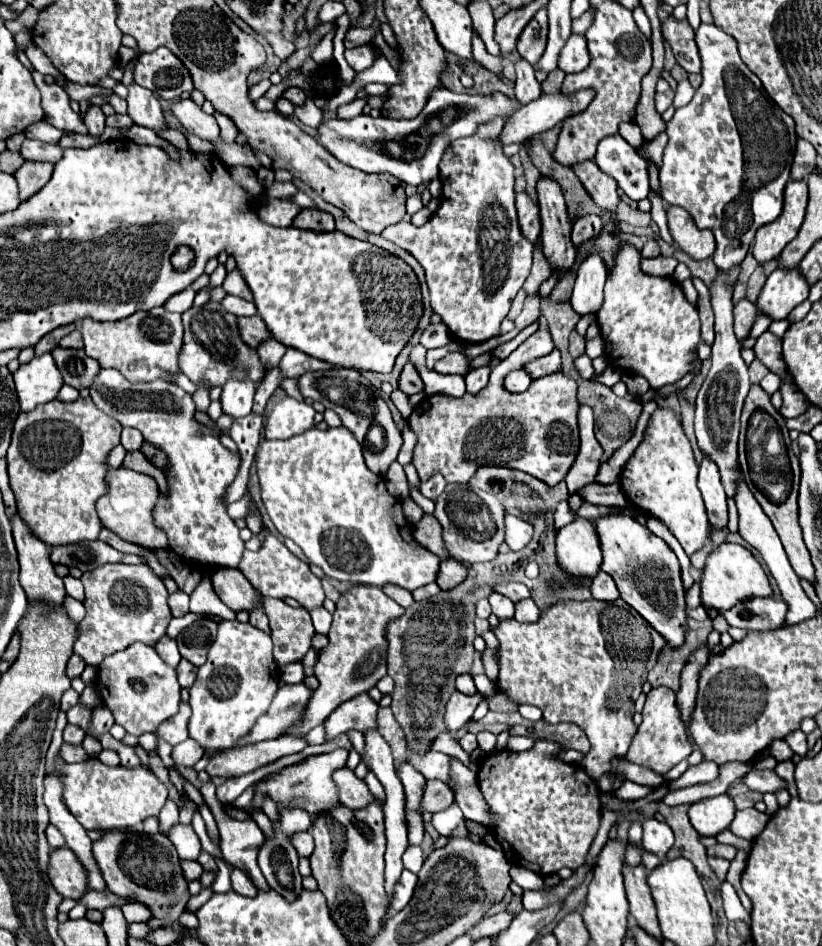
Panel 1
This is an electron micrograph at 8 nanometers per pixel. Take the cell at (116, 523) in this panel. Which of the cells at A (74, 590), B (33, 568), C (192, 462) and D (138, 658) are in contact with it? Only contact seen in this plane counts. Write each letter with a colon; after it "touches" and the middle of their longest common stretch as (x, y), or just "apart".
A: apart
B: apart
C: touches (154, 523)
D: apart

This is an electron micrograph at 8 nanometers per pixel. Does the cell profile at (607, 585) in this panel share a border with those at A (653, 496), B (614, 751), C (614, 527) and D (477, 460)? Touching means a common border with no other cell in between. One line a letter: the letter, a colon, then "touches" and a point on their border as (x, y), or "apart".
A: apart
B: touches (603, 600)
C: touches (613, 580)
D: apart

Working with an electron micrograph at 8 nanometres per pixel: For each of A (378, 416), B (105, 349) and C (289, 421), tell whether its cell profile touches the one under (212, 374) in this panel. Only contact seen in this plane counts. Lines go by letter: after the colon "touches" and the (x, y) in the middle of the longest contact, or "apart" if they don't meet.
A: apart
B: touches (182, 343)
C: apart

